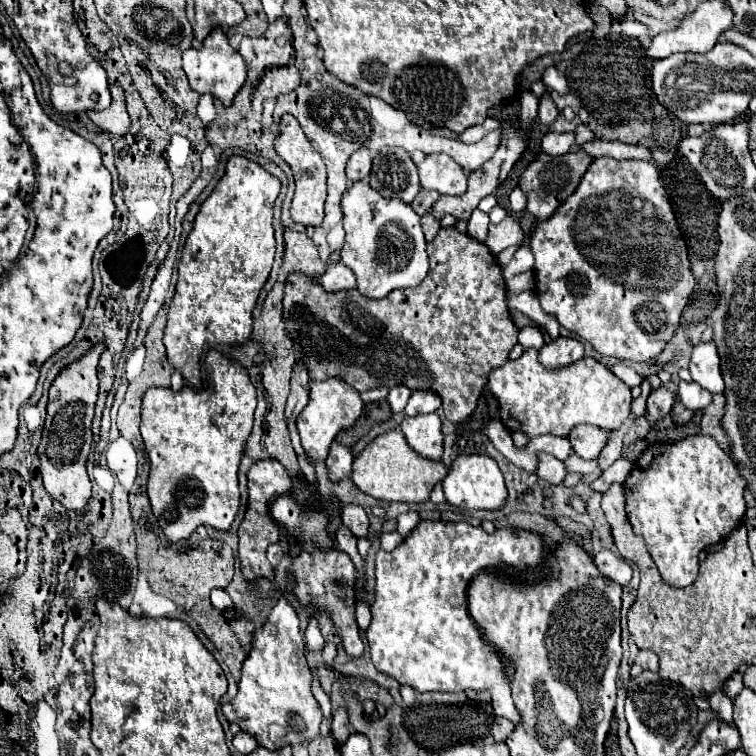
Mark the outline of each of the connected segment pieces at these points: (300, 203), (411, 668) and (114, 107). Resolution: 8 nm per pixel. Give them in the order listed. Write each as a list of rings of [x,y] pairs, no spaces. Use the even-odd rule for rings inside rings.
[[[284,114],[280,118],[274,146],[276,146],[276,152],[290,164],[290,168],[294,172],[294,180],[296,180],[296,194],[294,194],[294,200],[290,206],[292,220],[300,222],[304,226],[314,226],[314,228],[320,226],[320,222],[324,218],[324,200],[326,200],[326,166],[324,166],[324,160],[320,158],[320,154],[306,140],[298,120],[292,114]]]
[[[420,520],[416,528],[402,540],[402,544],[392,550],[376,550],[376,584],[374,584],[374,602],[372,624],[366,630],[366,640],[370,646],[374,666],[398,680],[400,684],[410,684],[418,692],[490,692],[492,706],[498,716],[520,722],[520,716],[510,698],[510,678],[506,676],[506,668],[502,656],[492,650],[490,642],[484,640],[482,632],[474,624],[468,606],[466,606],[466,590],[468,582],[476,572],[484,570],[516,570],[516,572],[542,572],[548,564],[548,572],[544,578],[558,578],[558,560],[554,556],[554,548],[550,548],[538,532],[506,526],[504,530],[496,530],[494,534],[486,534],[482,528],[474,528],[466,522],[442,522],[442,520]]]
[[[110,86],[110,96],[112,104],[106,110],[88,110],[88,116],[102,130],[114,136],[124,136],[130,130],[130,116],[126,112],[124,90],[120,86]]]

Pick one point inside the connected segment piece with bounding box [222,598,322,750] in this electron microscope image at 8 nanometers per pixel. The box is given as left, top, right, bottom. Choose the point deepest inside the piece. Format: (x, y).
(275, 686)

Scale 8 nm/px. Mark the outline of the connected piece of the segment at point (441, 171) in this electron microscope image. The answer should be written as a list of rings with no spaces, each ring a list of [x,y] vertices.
[[[430,154],[418,164],[420,184],[428,190],[438,190],[440,194],[460,196],[467,189],[468,177],[460,164],[456,164],[448,154]]]

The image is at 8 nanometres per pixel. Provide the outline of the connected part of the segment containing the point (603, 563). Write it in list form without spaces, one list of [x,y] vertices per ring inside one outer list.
[[[600,550],[594,556],[594,564],[598,566],[602,576],[606,576],[608,580],[612,580],[620,586],[626,586],[632,578],[632,568],[622,558],[618,558],[612,550]]]

